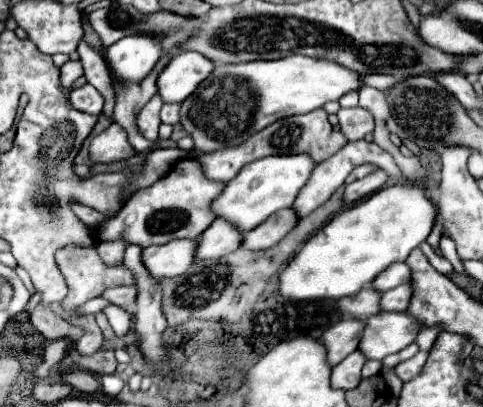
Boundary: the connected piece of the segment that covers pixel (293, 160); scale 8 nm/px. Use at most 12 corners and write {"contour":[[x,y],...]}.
{"contour":[[308,153],[248,163],[212,203],[250,231],[292,207],[316,163]]}

